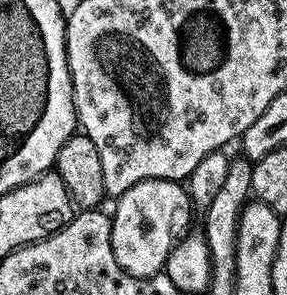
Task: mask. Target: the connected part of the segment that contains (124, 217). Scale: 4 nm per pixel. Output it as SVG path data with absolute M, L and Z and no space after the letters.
M143 179L119 194L117 206L111 209L111 251L125 273L148 279L164 270L165 260L189 219L188 195L182 182L167 179Z

